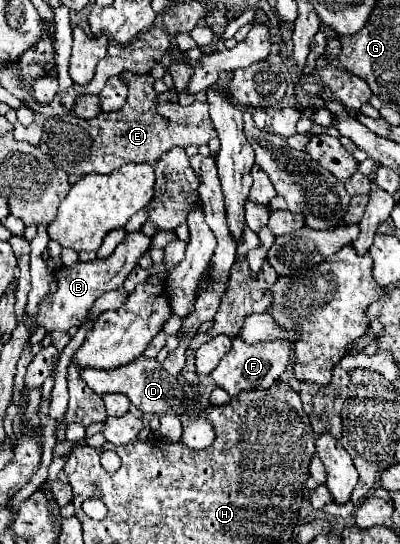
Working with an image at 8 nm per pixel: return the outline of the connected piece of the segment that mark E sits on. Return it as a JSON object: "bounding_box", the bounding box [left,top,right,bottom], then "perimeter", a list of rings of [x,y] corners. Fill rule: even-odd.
{"bounding_box":[38,72,214,176],"perimeter":[[[122,72],[120,78],[126,80],[128,86],[126,104],[120,110],[102,114],[102,118],[92,120],[82,120],[74,114],[46,118],[38,148],[46,156],[50,156],[56,168],[76,176],[86,176],[90,172],[108,174],[128,162],[154,164],[172,146],[202,146],[208,144],[210,138],[214,138],[214,126],[206,102],[194,102],[190,106],[172,102],[160,104],[156,100],[158,94],[152,88],[154,78],[150,74]]]}

